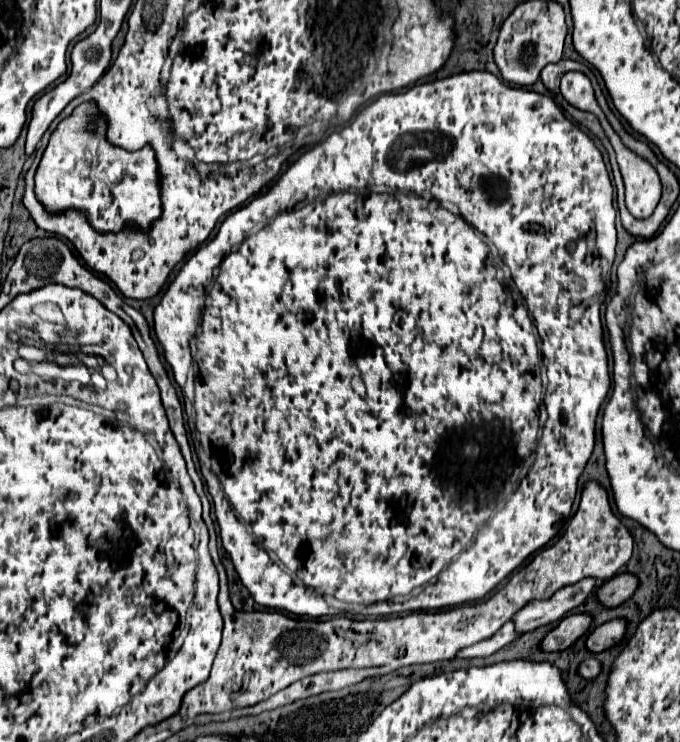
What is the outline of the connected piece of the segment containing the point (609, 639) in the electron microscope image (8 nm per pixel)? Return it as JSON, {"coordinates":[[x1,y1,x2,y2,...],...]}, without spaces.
{"coordinates":[[610,620,606,624,600,624,588,634,586,648,590,652,602,652,602,650,610,648,614,642,618,642,622,638,624,630,626,630,624,620]]}

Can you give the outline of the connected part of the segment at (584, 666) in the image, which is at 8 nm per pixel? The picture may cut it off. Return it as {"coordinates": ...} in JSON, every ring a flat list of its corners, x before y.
{"coordinates":[[590,658,590,660,584,660,580,666,578,666,578,674,582,678,596,678,600,674,600,662]]}

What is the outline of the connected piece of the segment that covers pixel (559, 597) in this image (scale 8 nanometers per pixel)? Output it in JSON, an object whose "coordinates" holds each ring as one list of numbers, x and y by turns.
{"coordinates":[[584,578,574,586,560,588,560,592,556,592,556,596,548,600,532,600,520,610,520,614,516,614,516,618,512,618,512,622,516,624,516,628,520,628,520,634,526,634,536,630,538,626,562,620,572,608,580,606,590,596,594,586,596,580]]}

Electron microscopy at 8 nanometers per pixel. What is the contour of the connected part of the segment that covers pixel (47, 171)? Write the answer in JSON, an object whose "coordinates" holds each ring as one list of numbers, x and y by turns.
{"coordinates":[[80,104,52,132,48,148,36,170,36,198,50,214,68,210,84,212,92,228,100,234,116,234,126,228,148,232,152,222,162,216,160,174,156,154,150,146,138,152,126,152,108,144,104,136,104,120,96,122,96,132,88,128,88,116,94,116,92,104]]}

